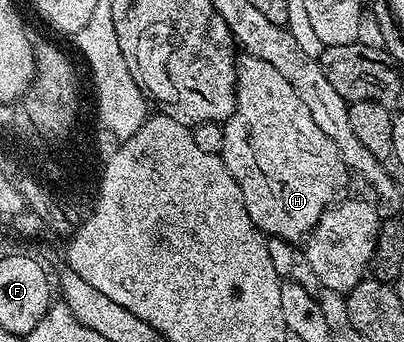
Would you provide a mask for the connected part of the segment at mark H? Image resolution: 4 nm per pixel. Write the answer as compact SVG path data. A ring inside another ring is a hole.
M244 56L237 61L236 103L232 109L231 116L224 119L222 127L224 135L222 136L222 148L219 156L224 162L224 167L230 172L230 176L234 176L238 188L242 192L242 200L246 204L246 212L253 224L260 229L261 234L281 238L293 244L299 243L301 240L307 239L309 232L316 227L322 215L331 206L336 205L337 202L345 197L346 191L344 189L348 186L350 171L342 160L342 152L338 152L338 148L334 145L334 140L330 140L330 136L325 136L322 128L318 128L318 124L314 124L314 119L310 116L310 108L306 108L306 104L302 104L302 100L298 100L298 92L294 92L294 88L290 88L290 83L272 65L266 64L266 60Z

